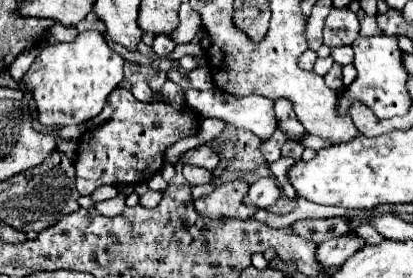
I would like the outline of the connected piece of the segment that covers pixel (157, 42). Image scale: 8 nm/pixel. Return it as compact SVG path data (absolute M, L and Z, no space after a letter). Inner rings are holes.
M156 35L152 49L154 49L154 53L156 53L158 57L168 57L168 55L174 53L176 43L174 43L168 35Z

